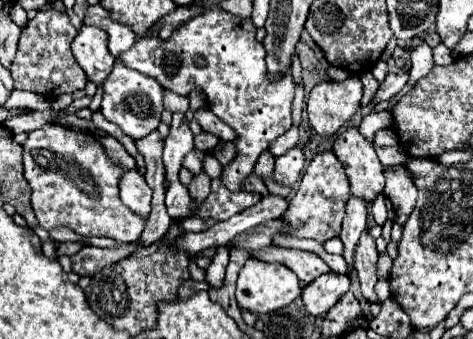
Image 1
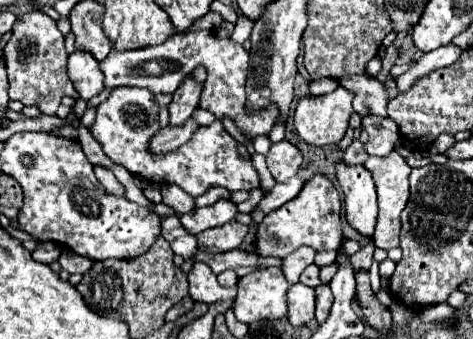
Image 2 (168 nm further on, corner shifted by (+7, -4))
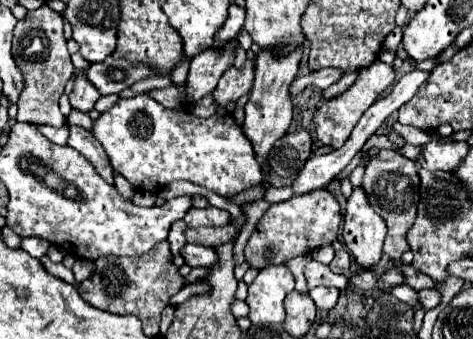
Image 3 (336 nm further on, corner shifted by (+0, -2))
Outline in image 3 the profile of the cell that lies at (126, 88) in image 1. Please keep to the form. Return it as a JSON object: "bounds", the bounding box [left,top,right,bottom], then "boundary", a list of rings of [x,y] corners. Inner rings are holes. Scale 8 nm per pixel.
{"bounds":[92,94,264,198],"boundary":[[[148,94],[118,100],[94,120],[92,134],[104,146],[112,168],[138,190],[158,192],[176,180],[188,180],[224,198],[264,184],[262,166],[256,160],[252,142],[236,126],[234,118],[196,118],[188,108],[166,110]]]}

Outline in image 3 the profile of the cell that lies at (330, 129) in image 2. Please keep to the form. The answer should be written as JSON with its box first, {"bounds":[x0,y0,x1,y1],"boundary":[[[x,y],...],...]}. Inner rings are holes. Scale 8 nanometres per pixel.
{"bounds":[312,60,394,148],"boundary":[[[376,60],[376,62],[370,64],[368,68],[360,70],[356,82],[354,82],[344,94],[328,100],[328,102],[314,114],[312,122],[314,122],[316,138],[318,138],[322,144],[328,144],[328,146],[332,146],[332,148],[340,148],[340,146],[348,140],[348,136],[350,136],[352,128],[356,126],[356,122],[360,120],[360,116],[378,100],[378,96],[380,96],[392,82],[394,82],[394,68],[388,66],[388,64],[384,64],[384,62],[380,62],[380,60]]]}

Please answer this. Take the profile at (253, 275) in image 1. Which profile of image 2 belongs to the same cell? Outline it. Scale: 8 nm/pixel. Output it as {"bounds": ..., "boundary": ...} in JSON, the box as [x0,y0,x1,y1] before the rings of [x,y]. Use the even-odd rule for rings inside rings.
{"bounds":[233,268,287,322],"boundary":[[[261,268],[239,278],[233,312],[239,322],[277,320],[287,314],[287,280],[281,268]]]}

